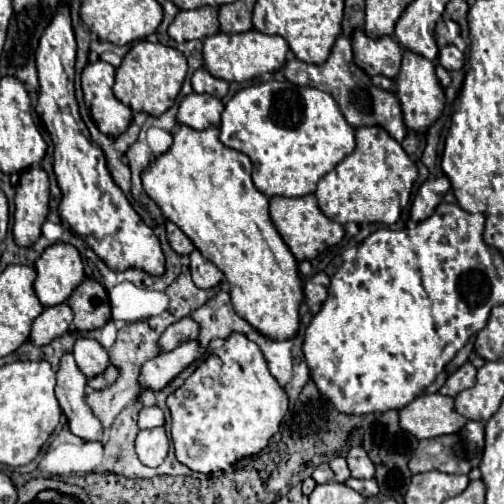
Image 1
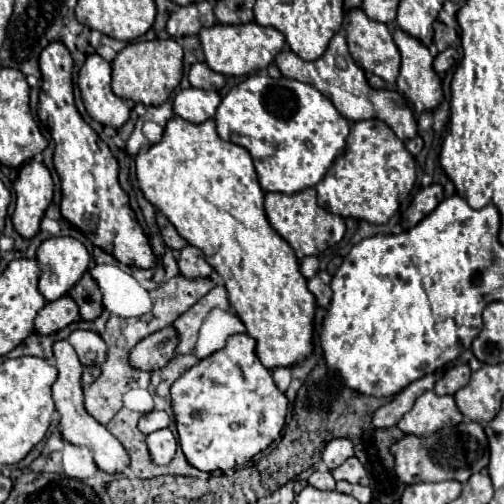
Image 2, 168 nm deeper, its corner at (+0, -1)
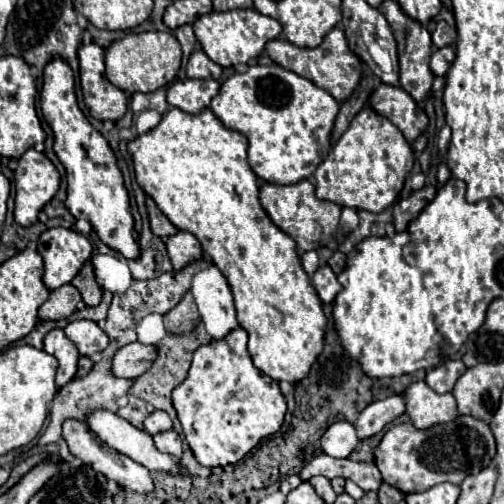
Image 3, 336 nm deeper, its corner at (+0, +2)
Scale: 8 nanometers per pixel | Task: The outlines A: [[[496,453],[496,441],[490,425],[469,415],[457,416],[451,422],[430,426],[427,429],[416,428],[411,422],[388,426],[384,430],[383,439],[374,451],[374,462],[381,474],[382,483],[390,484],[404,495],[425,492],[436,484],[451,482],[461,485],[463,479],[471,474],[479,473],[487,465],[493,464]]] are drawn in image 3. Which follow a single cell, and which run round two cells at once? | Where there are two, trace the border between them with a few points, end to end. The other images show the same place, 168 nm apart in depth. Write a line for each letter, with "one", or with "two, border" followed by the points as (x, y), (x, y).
A: one

